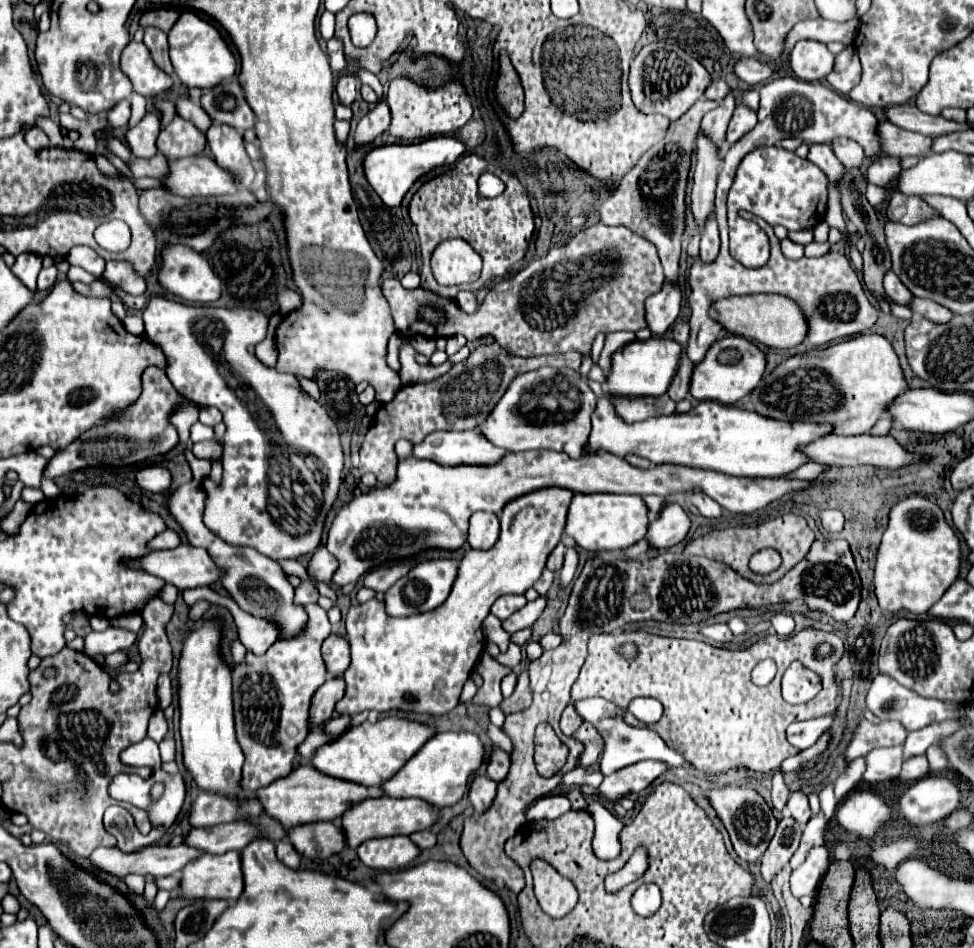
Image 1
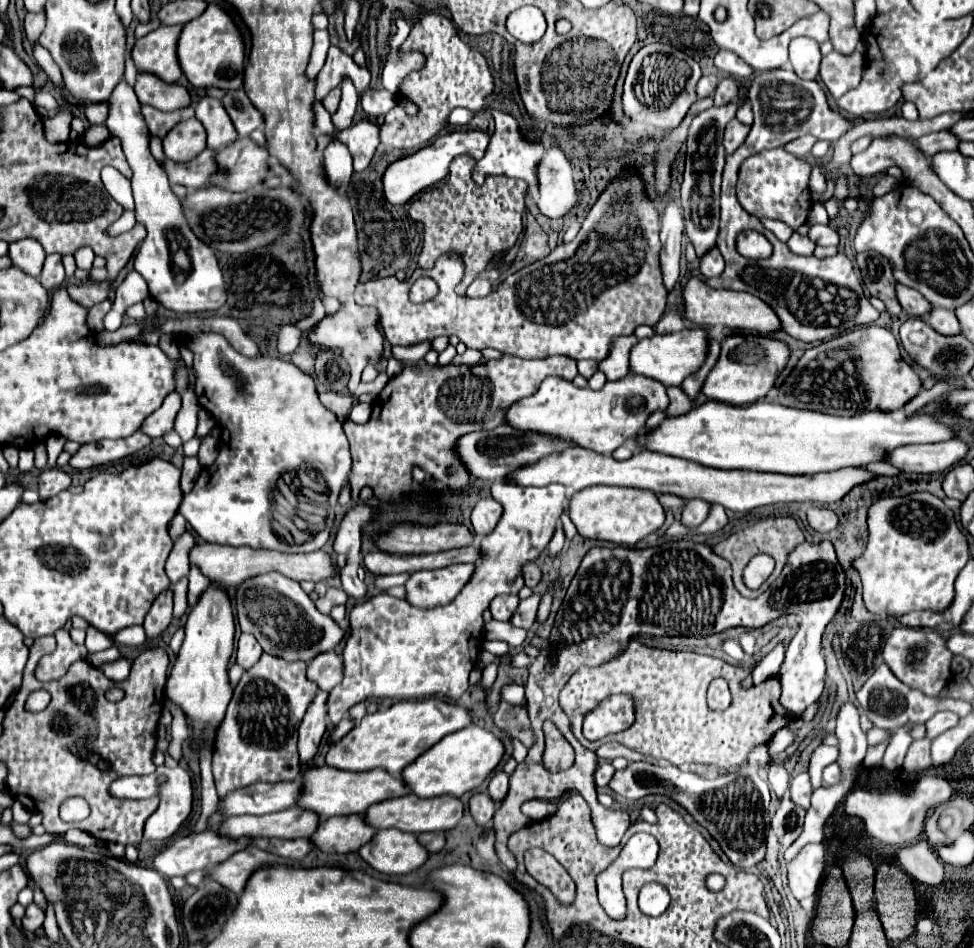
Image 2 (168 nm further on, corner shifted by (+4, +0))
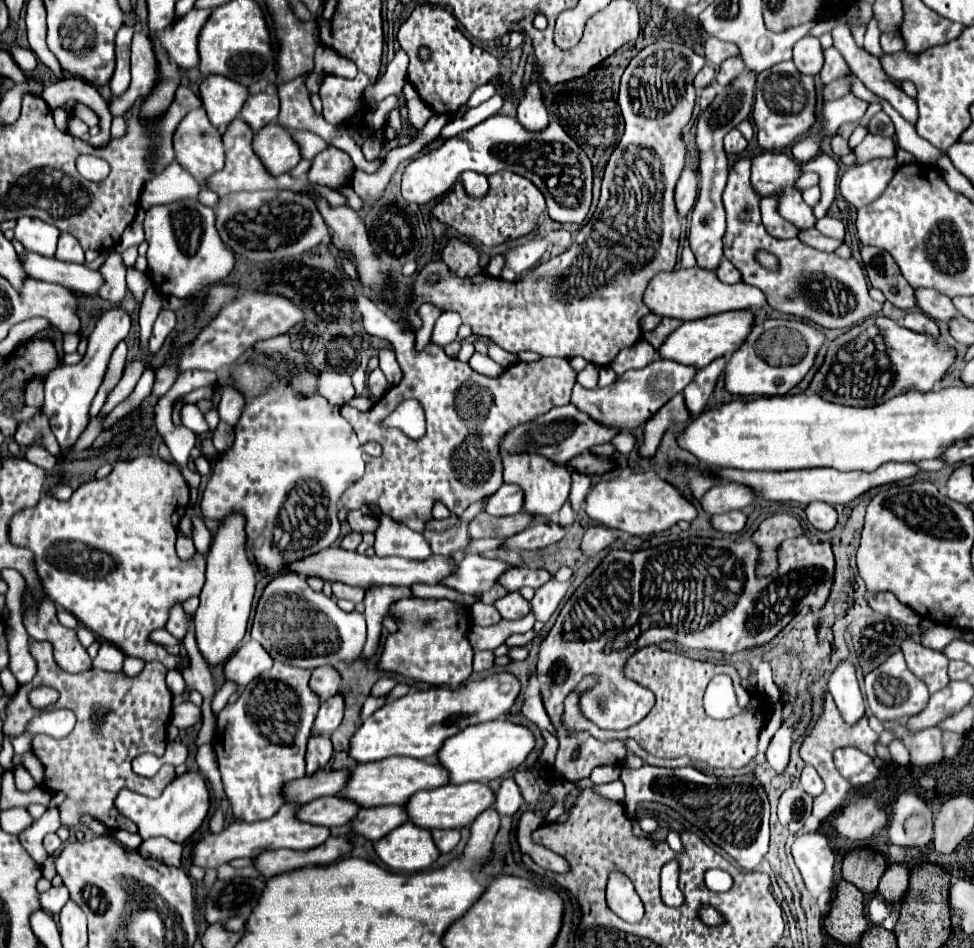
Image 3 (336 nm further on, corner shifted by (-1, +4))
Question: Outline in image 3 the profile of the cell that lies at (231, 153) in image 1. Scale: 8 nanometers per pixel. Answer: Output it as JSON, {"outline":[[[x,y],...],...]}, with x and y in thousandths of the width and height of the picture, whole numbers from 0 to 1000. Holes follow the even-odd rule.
{"outline":[[[210,79],[204,90],[204,98],[215,128],[225,138],[231,138],[231,134],[245,121],[252,104],[256,102],[256,94],[252,90],[239,88],[229,79]]]}

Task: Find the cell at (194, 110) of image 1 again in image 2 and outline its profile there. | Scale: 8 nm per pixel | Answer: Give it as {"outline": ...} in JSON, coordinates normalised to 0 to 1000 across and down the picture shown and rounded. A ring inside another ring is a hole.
{"outline":[[[142,77],[138,96],[146,111],[156,111],[164,117],[181,117],[185,113],[197,111],[195,98],[189,90],[172,90],[154,77]]]}

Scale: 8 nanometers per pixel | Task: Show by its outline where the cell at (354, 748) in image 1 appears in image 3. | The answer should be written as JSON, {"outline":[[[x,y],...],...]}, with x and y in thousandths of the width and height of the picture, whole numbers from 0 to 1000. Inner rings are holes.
{"outline":[[[504,710],[494,718],[479,718],[475,725],[443,725],[434,729],[422,729],[412,737],[395,742],[360,780],[358,796],[369,805],[389,803],[403,796],[418,796],[434,803],[447,803],[455,784],[475,771],[482,765],[506,761],[518,756],[529,744],[535,729],[535,720],[527,710]]]}

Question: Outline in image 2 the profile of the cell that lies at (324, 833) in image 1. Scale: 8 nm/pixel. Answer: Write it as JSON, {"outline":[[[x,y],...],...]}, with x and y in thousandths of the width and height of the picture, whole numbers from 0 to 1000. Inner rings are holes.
{"outline":[[[357,860],[329,866],[329,872],[320,879],[318,887],[333,900],[359,900],[378,889],[382,881],[384,874],[374,868],[374,860]]]}

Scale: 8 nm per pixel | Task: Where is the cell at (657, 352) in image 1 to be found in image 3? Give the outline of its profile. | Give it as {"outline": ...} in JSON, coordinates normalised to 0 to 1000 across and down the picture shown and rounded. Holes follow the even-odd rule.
{"outline":[[[759,326],[759,328],[728,332],[714,339],[701,339],[701,343],[683,358],[677,372],[681,379],[691,379],[701,385],[714,385],[716,389],[720,389],[730,381],[757,370],[757,366],[761,366],[761,362],[767,358],[767,351],[773,347],[773,341],[775,341],[775,330],[771,326]]]}

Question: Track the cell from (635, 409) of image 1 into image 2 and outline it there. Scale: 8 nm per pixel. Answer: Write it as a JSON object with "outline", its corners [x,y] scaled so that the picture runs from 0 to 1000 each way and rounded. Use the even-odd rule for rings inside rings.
{"outline":[[[567,396],[554,404],[548,417],[538,419],[530,423],[526,429],[522,429],[520,448],[534,455],[565,459],[569,463],[583,465],[618,480],[628,480],[630,474],[641,469],[657,453],[661,453],[663,442],[671,434],[684,431],[686,431],[684,408],[665,398],[643,396],[641,400],[624,402],[616,412],[608,412],[593,410],[589,404]]]}

